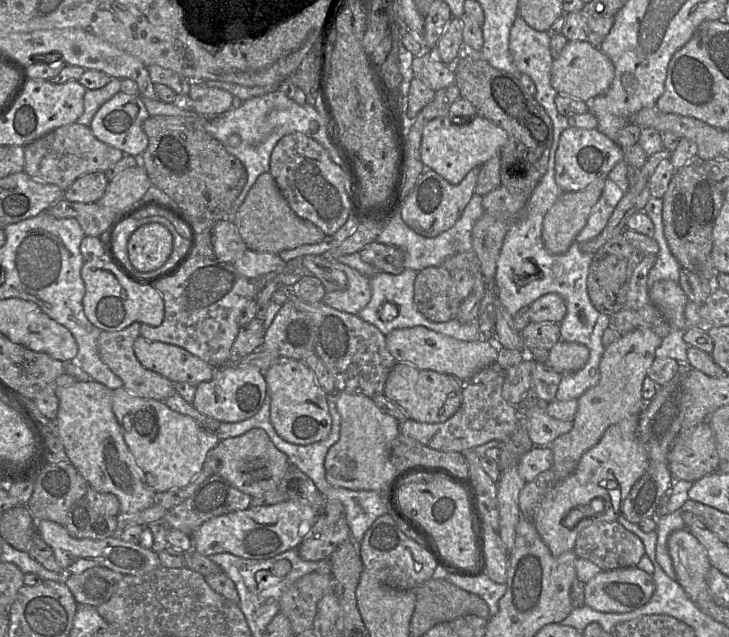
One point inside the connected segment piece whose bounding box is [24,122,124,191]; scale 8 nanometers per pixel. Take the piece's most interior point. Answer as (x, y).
(60, 157)

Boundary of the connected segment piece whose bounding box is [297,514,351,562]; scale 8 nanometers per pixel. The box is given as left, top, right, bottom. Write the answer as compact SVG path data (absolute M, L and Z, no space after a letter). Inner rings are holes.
M324 514L319 515L311 530L297 547L300 557L307 561L318 562L329 559L335 549L351 538L346 518L329 523Z

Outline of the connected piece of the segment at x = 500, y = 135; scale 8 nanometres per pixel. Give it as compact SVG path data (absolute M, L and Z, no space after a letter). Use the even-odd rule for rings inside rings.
M448 116L429 121L422 133L420 155L426 168L441 175L450 184L459 184L473 168L482 166L498 155L508 141L507 132L483 116L470 116L469 121L460 117L450 120ZM454 120L460 125L454 125Z

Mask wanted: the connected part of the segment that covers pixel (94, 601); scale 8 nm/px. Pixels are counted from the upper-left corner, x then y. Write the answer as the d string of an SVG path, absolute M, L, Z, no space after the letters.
M98 566L81 574L71 574L65 585L78 604L98 607L111 598L123 576L121 573Z

